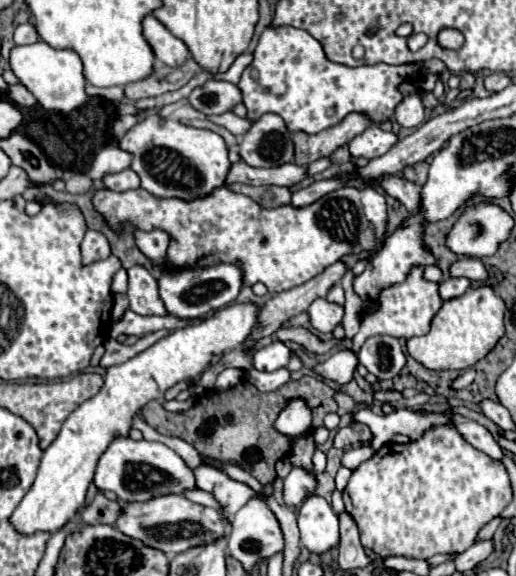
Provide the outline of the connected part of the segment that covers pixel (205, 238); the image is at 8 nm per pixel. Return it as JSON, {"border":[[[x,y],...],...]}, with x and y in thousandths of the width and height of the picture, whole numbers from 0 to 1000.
{"border":[[[438,321],[426,328],[415,328],[403,342],[388,342],[380,349],[349,349],[345,342],[333,345],[310,345],[295,342],[283,328],[252,328],[252,332],[217,332],[217,328],[190,328],[182,335],[182,363],[202,377],[205,391],[221,398],[225,405],[240,401],[240,391],[252,387],[260,398],[318,398],[333,411],[333,425],[326,425],[326,460],[298,460],[302,470],[314,470],[318,464],[333,467],[388,467],[388,464],[411,464],[426,457],[453,457],[465,460],[473,481],[473,495],[488,498],[492,491],[512,491],[523,505],[523,512],[558,505],[574,495],[585,495],[589,488],[612,481],[624,474],[636,460],[651,457],[674,439],[694,439],[702,432],[733,432],[733,415],[744,408],[748,398],[748,345],[721,325],[705,328],[682,328],[682,325],[659,325],[605,356],[593,359],[570,359],[566,352],[543,356],[535,363],[512,363],[508,356],[496,356],[484,342],[473,342],[469,335],[450,335]]]}

